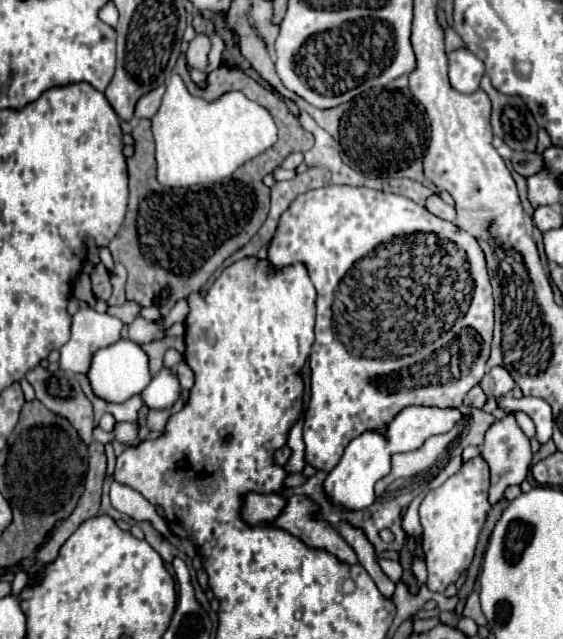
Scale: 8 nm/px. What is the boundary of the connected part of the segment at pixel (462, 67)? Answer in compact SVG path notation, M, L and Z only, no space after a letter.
M469 49L449 53L449 83L459 93L475 93L479 89L481 71L485 73L485 65Z

